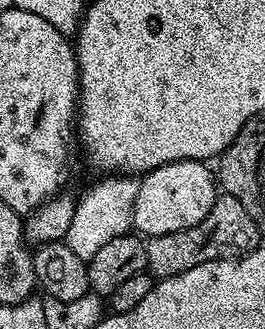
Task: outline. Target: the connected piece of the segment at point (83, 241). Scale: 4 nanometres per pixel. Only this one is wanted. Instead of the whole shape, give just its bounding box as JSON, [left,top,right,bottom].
[63,173,140,260]

